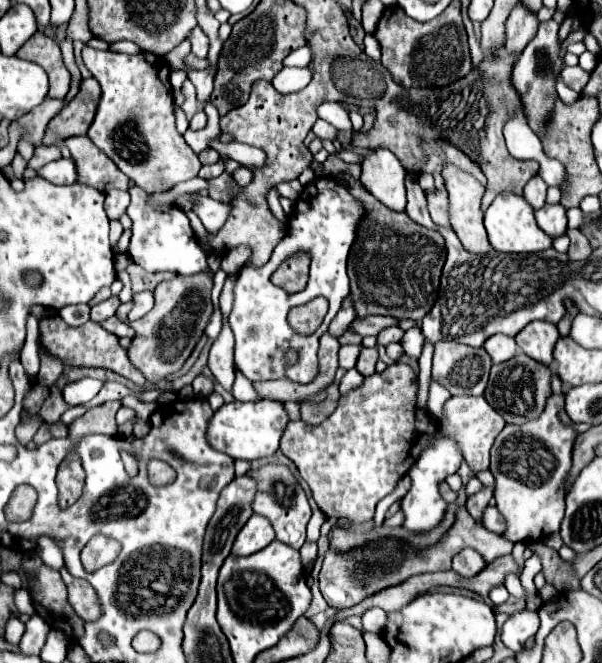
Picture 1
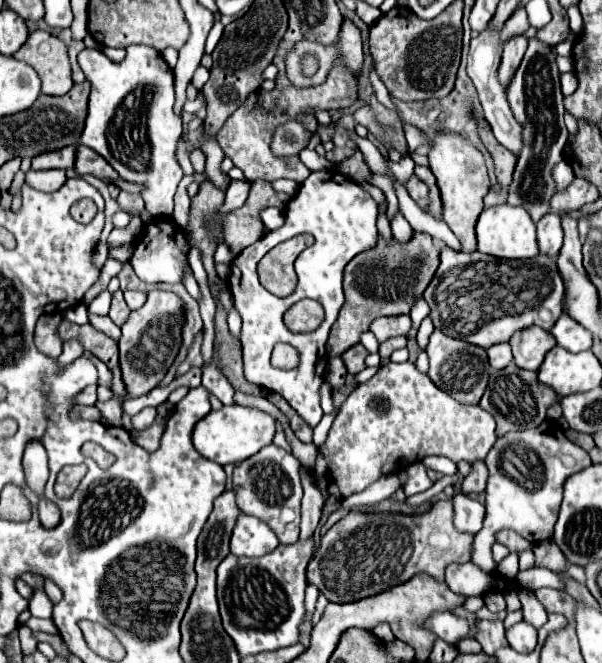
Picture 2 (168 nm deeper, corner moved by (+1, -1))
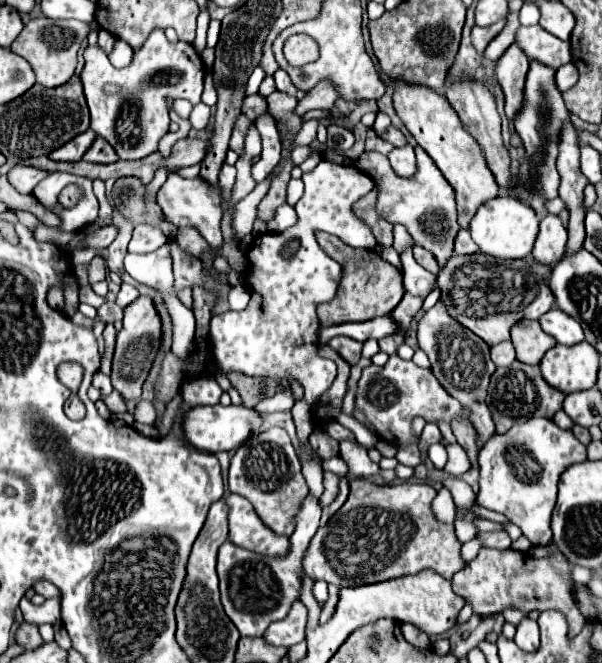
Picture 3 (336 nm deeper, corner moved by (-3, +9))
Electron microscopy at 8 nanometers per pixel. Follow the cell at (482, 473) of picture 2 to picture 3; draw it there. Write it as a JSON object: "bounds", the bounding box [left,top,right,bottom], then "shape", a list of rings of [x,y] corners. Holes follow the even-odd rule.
{"bounds":[454,422,480,470],"shape":[[[454,422],[454,436],[456,436],[456,440],[458,440],[458,444],[466,450],[466,454],[468,454],[468,458],[470,458],[470,464],[472,464],[472,468],[474,470],[478,470],[480,466],[478,466],[478,434],[476,434],[476,430],[474,430],[474,426],[472,424],[468,424],[468,422]]]}

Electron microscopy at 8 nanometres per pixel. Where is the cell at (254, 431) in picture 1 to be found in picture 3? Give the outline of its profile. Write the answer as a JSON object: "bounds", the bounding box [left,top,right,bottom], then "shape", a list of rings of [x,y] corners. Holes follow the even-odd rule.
{"bounds":[184,404,264,452],"shape":[[[214,404],[214,406],[196,406],[192,408],[186,418],[184,418],[184,434],[186,440],[204,452],[222,452],[222,450],[236,450],[240,448],[250,436],[258,434],[260,426],[262,426],[264,418],[262,414],[258,414],[254,408],[246,408],[246,406],[222,406],[222,404]]]}

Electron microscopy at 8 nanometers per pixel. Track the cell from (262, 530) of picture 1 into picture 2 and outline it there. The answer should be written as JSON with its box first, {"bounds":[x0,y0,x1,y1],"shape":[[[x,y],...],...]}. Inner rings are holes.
{"bounds":[230,514,278,556],"shape":[[[240,514],[232,532],[230,552],[234,556],[264,556],[278,546],[276,534],[258,518]]]}

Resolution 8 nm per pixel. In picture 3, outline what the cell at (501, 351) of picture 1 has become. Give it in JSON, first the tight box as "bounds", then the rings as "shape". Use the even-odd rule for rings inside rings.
{"bounds":[492,342,516,366],"shape":[[[500,342],[492,350],[492,360],[496,366],[510,366],[516,360],[516,352],[512,342]]]}

